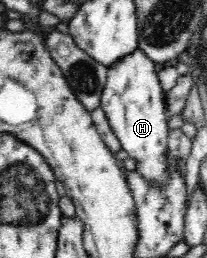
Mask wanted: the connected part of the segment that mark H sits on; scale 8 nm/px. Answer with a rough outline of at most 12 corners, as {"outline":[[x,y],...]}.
{"outline":[[138,46],[107,67],[100,107],[136,170],[161,180],[169,117]]}

